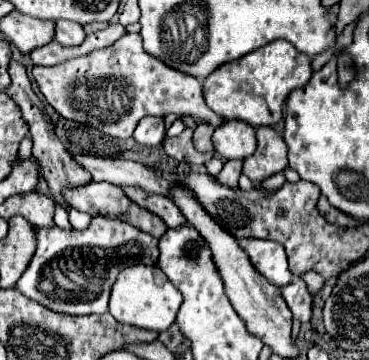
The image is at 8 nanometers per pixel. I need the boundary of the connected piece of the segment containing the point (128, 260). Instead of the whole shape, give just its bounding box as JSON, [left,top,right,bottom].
[16,215,158,315]

